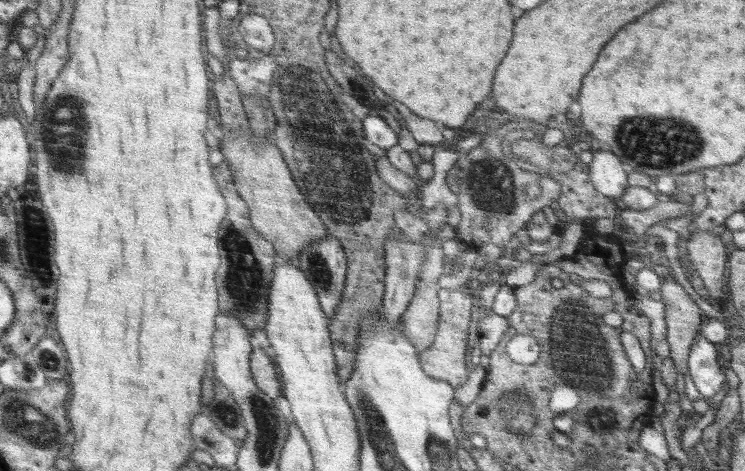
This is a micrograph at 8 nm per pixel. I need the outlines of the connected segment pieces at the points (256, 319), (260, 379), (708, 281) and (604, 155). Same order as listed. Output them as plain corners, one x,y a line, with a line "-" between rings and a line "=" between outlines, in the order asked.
222,161
222,164
220,166
216,166
216,182
220,184
220,190
224,190
224,194
228,194
228,206
232,206
232,214
228,214
228,222
224,222
224,230
220,230
220,238
224,238
224,246
219,246
219,252
220,256
219,258
222,260
220,267
220,274
216,274
215,276
215,283
216,286
220,286
220,306
219,306
219,312
220,313
234,313
242,322
243,325
249,330
249,335
252,336
253,330
256,330
257,328
266,328
266,324
268,322
268,304
270,304
270,286
272,284
272,278
274,278
274,250
272,250
272,243
268,242
268,239
265,239
263,235
259,233
259,231
254,230
252,228
252,222
250,217
250,208
247,206
247,203
244,201
244,198
239,194
239,191
237,188
234,188
235,186
235,180
234,184
232,184
232,174
228,172
228,164
=
255,344
249,356
249,365
252,378
257,388
271,400
276,399
276,396
280,396
282,386
280,386
280,382
278,382
274,364
272,364
272,360
262,352
262,349
=
696,230
691,233
689,240
687,240
687,250
689,252
688,256
699,274
699,277
703,279
703,283
709,290
711,296
720,296
724,290
724,264
726,264
726,250
724,250
724,244
722,240
716,236
716,233
712,231
=
606,146
593,152
592,162
588,165
590,181
600,194
618,201
629,188
628,172
624,170
623,162

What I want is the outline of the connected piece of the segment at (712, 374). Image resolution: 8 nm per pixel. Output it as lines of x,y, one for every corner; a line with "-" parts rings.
699,331
689,352
688,372
704,398
714,396
726,385
725,370
716,358
714,343
706,340

